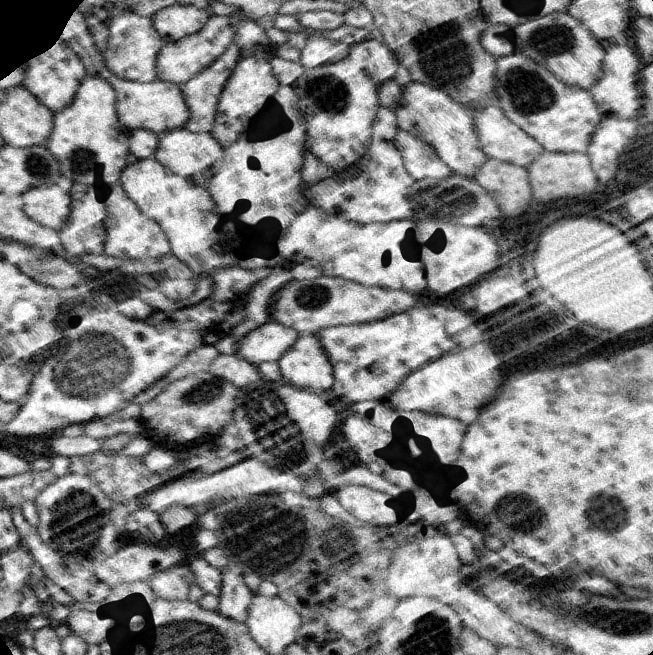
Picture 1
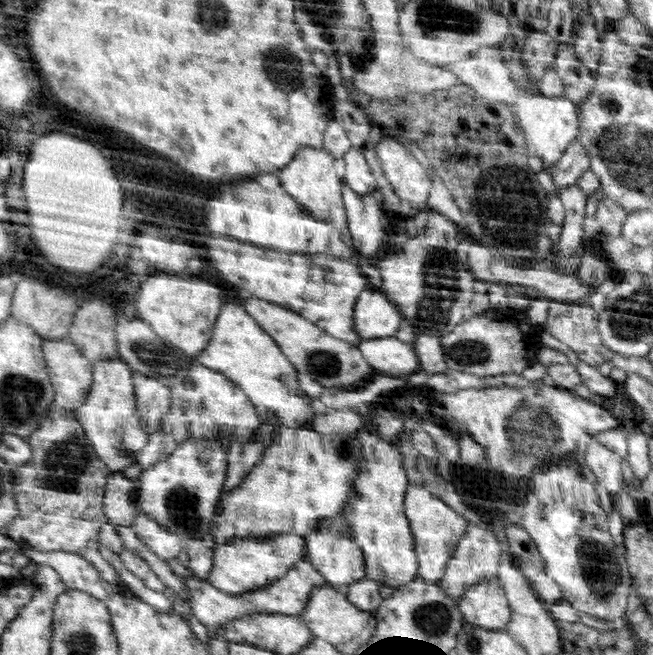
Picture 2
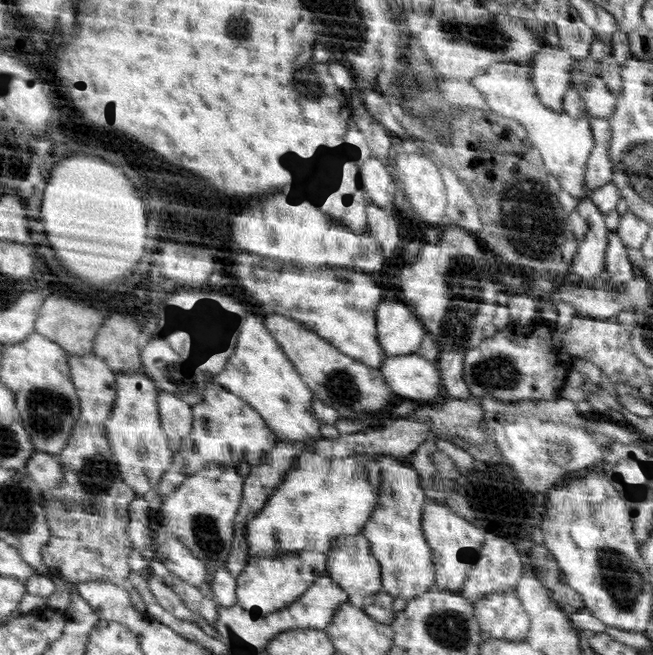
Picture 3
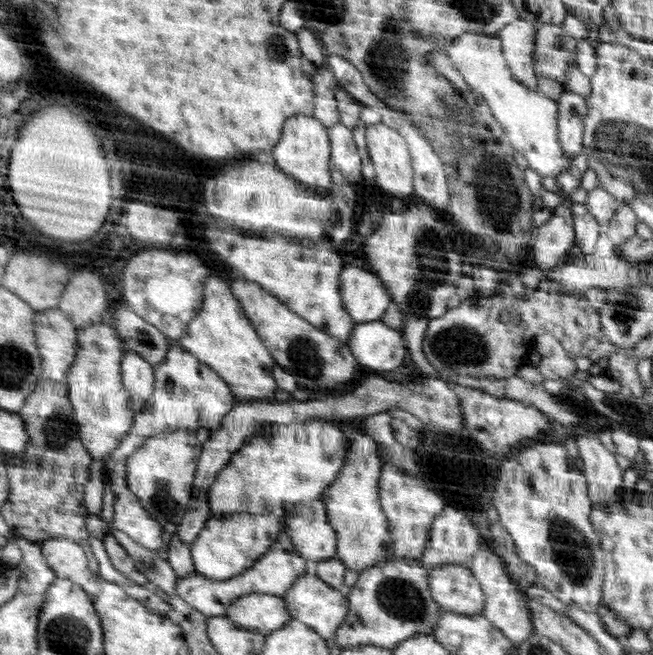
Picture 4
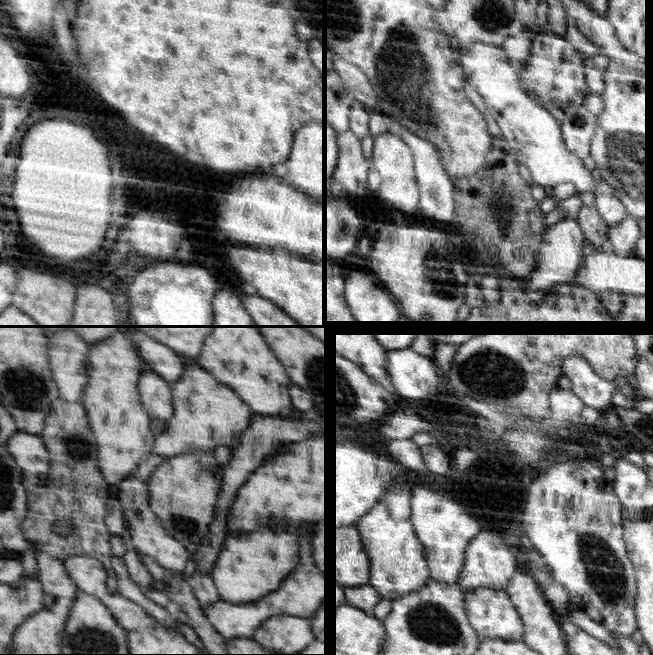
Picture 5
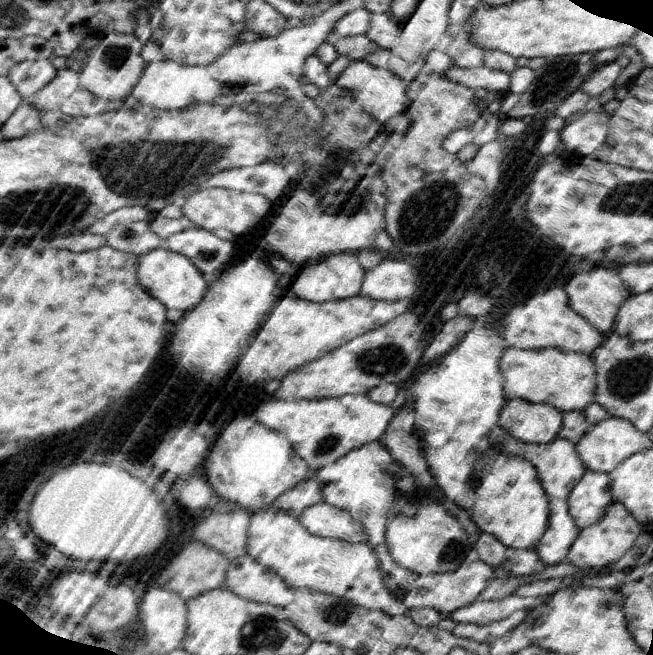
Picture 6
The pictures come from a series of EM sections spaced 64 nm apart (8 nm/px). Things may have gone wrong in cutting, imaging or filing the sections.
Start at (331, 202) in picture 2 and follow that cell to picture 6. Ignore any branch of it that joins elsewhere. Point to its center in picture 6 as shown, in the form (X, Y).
(173, 278)

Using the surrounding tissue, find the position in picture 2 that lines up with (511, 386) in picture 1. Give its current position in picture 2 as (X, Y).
(212, 175)

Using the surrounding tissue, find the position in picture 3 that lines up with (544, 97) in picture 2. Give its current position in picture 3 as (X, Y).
(562, 113)

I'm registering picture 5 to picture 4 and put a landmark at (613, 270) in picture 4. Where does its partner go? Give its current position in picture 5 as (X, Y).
(620, 270)

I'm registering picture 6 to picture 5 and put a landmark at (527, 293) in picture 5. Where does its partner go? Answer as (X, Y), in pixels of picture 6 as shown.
(390, 138)

